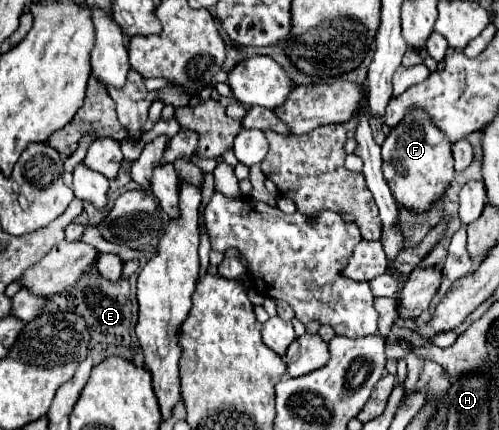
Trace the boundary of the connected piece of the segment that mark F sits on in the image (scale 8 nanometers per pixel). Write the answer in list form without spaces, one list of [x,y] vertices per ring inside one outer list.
[[[411,111],[383,141],[383,173],[395,201],[411,213],[429,211],[455,177],[451,143],[423,111]]]

